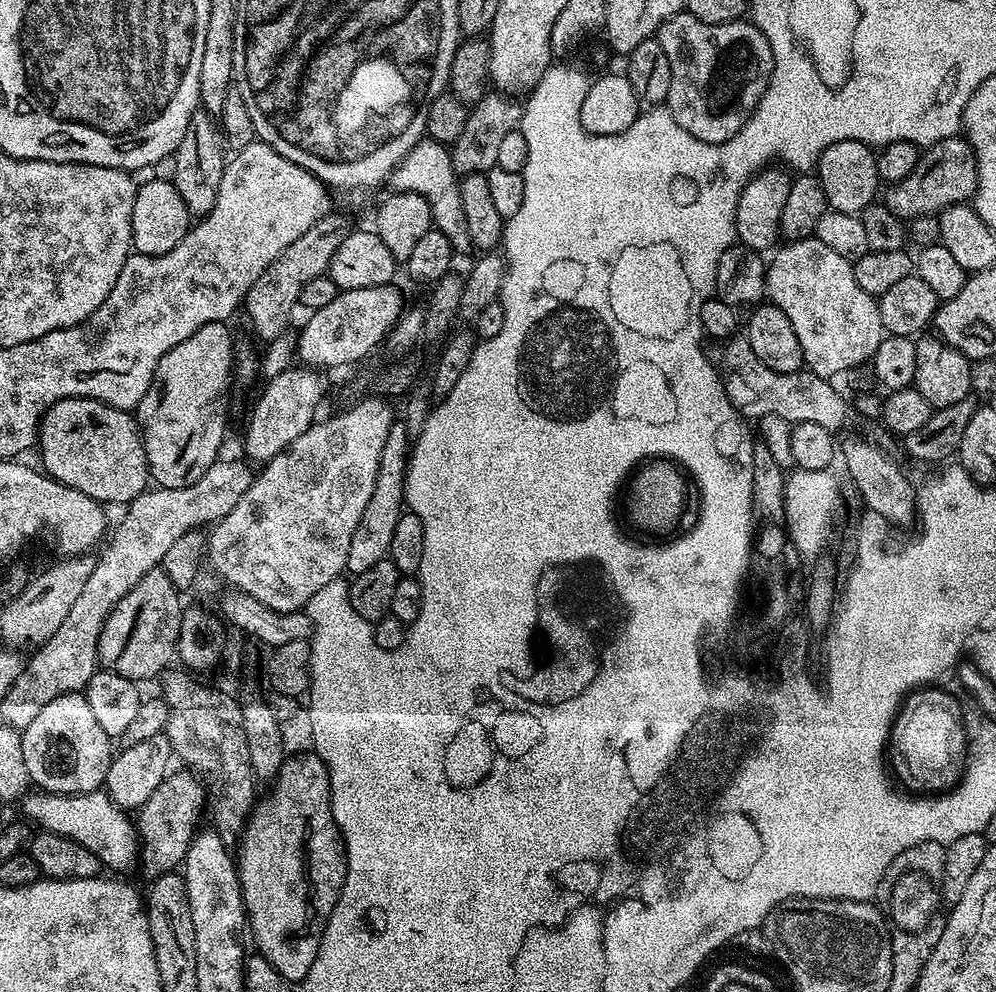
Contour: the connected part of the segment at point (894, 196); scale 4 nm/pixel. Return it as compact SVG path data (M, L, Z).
M957 134L946 138L937 144L927 145L923 149L918 166L906 174L902 182L891 185L887 189L888 193L882 196L882 203L896 216L905 222L911 222L914 219L923 216L935 216L944 211L952 204L966 204L975 197L976 187L978 186L978 166L976 165L976 151L968 145L967 139L963 135Z

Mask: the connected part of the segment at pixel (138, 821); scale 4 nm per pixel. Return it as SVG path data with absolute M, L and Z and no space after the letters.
M182 771L165 775L158 790L146 798L134 816L138 844L141 849L144 847L144 864L152 878L183 865L188 843L198 828L196 823L200 820L200 811L203 813L206 808L205 785L191 771Z

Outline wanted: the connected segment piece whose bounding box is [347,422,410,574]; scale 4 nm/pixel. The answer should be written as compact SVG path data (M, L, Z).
M394 422L390 426L389 433L386 434L385 445L382 446L374 492L370 494L370 502L366 502L366 510L362 510L362 522L358 522L358 530L354 530L354 538L350 538L347 567L349 573L355 574L370 570L370 566L374 566L379 560L387 557L394 526L406 504L404 475L408 472L409 455L410 433L403 423Z

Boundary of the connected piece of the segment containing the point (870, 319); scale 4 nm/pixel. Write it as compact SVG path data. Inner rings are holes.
M815 238L794 240L783 246L777 247L776 257L767 261L766 296L778 306L778 310L782 310L782 314L786 314L786 318L790 318L794 334L798 334L798 346L802 346L806 368L816 375L835 378L854 366L869 363L886 333L878 314L877 297L866 294L866 290L858 286L858 278L854 278L852 269L853 261L842 258L842 254L830 250L826 242Z

